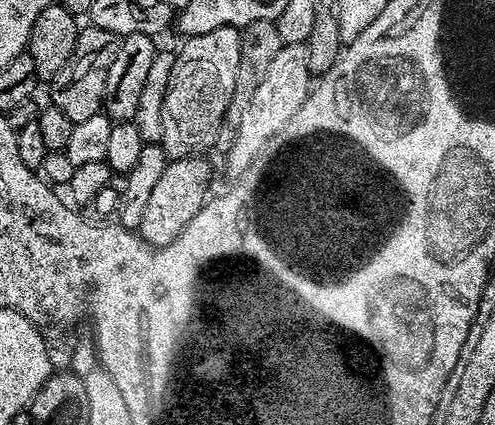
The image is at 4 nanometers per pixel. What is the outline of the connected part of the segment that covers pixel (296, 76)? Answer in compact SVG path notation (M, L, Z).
M284 44L277 58L273 58L273 63L269 65L265 78L261 78L257 90L253 90L253 98L249 98L249 107L241 118L241 130L237 130L233 150L225 154L229 179L241 179L254 166L255 159L266 150L267 143L286 133L287 123L307 100L311 84L309 79L311 73L307 69L306 44Z

